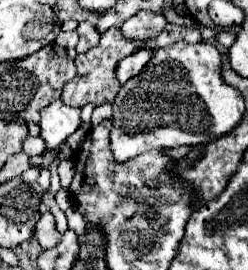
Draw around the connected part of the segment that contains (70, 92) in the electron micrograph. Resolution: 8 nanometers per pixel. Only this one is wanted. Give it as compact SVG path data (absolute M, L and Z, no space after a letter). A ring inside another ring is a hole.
M120 25L110 27L108 31L102 33L102 39L94 49L90 49L84 55L76 55L76 77L64 85L62 99L68 105L78 105L78 107L84 107L86 103L94 103L94 105L112 103L120 89L120 83L115 75L116 65L138 49L140 49L138 41L124 41L124 37L120 35Z

